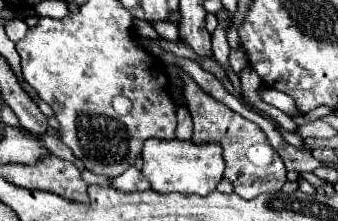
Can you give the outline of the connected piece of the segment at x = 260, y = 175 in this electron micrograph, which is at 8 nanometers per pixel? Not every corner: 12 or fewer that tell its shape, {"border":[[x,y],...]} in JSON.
{"border":[[185,82],[195,144],[217,142],[243,198],[279,192],[285,164],[255,122]]}

